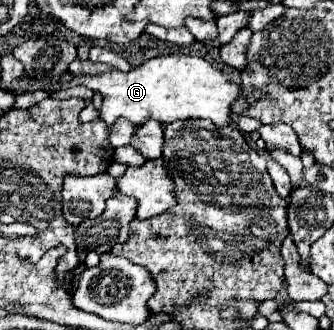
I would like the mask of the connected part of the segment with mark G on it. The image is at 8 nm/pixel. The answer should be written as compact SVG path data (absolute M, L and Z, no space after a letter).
M168 54L168 56L150 58L148 62L144 62L142 66L138 66L130 72L110 70L110 72L104 72L100 76L76 76L74 82L66 84L66 86L76 86L76 84L84 84L92 92L102 94L104 102L102 102L102 108L100 108L100 118L106 124L114 124L114 120L118 116L122 116L122 118L130 120L132 124L142 124L148 118L154 118L160 124L168 124L168 122L176 122L176 120L188 120L188 118L210 118L218 126L228 126L228 124L234 124L234 116L236 116L236 112L232 112L232 106L234 106L234 102L238 102L238 98L242 98L242 86L240 84L232 82L224 72L214 68L204 58L186 56L186 54Z

